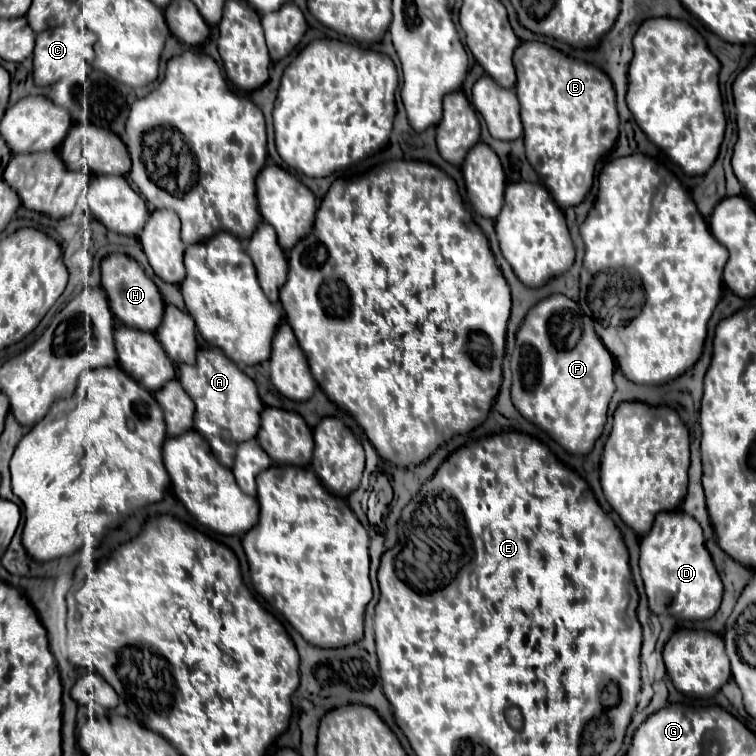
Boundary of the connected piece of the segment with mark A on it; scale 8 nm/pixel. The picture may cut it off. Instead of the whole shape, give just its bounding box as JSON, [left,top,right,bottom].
[178,348,264,468]

